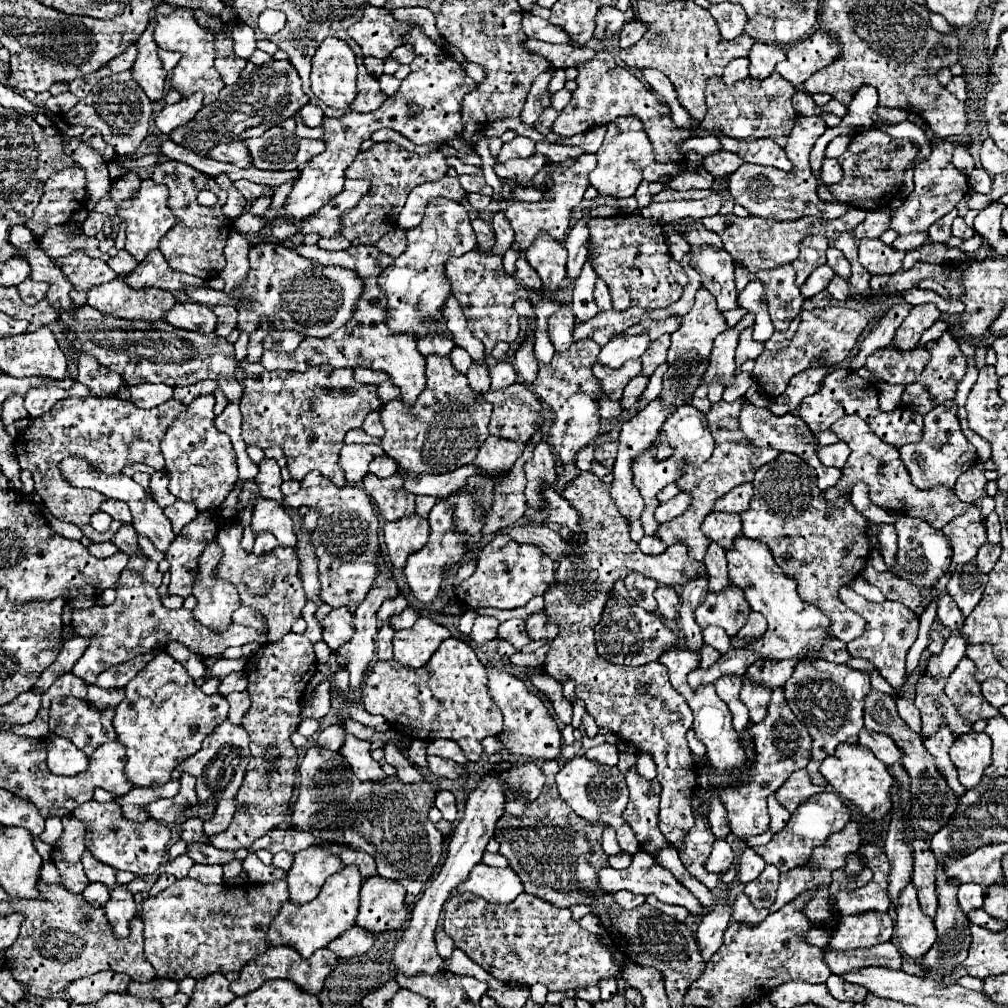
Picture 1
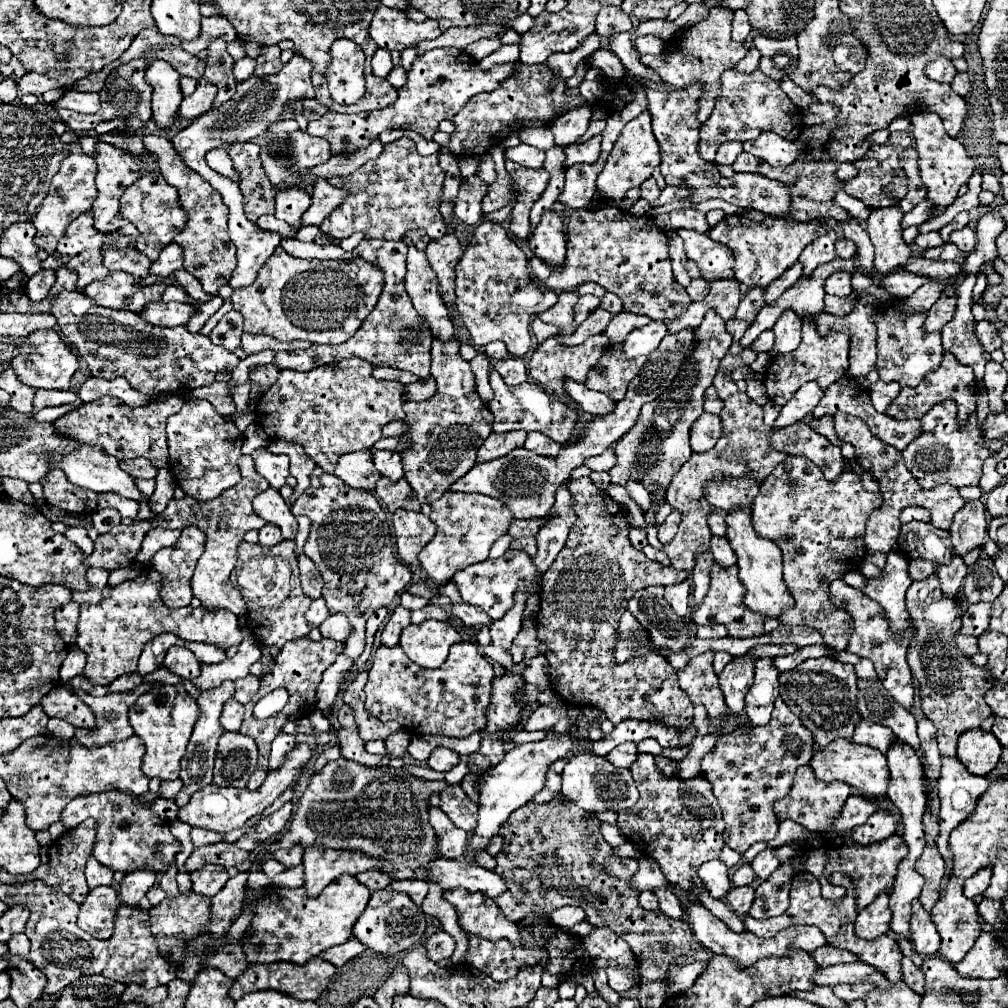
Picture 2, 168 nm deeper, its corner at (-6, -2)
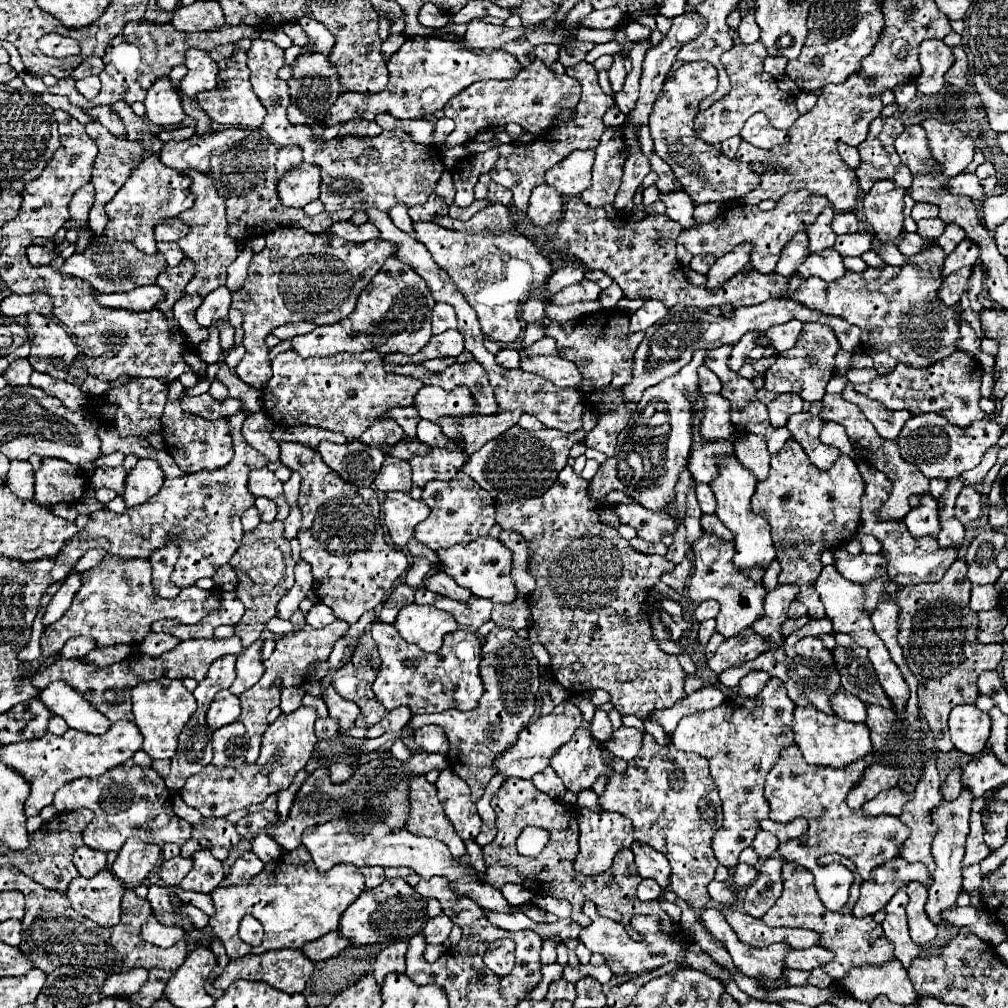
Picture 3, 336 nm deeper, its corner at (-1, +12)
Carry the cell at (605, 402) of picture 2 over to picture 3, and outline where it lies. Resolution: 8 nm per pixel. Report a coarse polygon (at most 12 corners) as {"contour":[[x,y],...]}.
{"contour":[[523,356],[521,370],[561,388],[583,380],[577,366],[561,356]]}

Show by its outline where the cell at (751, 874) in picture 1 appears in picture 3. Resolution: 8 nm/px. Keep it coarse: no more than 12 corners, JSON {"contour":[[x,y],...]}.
{"contour":[[759,832],[753,848],[761,860],[769,858],[779,840],[771,832]]}

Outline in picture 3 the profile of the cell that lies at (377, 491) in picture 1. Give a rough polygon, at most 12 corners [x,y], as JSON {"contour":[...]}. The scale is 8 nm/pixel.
{"contour":[[387,456],[373,484],[411,492],[409,462]]}

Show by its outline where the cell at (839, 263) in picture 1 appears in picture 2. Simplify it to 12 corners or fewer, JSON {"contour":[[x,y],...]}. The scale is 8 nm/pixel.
{"contour":[[850,240],[836,242],[836,254],[842,260],[854,258],[856,248]]}

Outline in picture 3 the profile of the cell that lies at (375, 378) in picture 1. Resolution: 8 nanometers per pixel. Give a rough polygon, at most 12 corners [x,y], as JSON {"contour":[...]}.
{"contour":[[447,330],[415,354],[387,354],[389,364],[421,364],[431,358],[459,356],[463,336]]}

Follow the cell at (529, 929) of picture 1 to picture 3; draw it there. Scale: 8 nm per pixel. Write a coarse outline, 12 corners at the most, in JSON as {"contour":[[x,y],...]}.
{"contour":[[508,938],[491,942],[485,966],[497,976],[515,967],[515,943]]}

